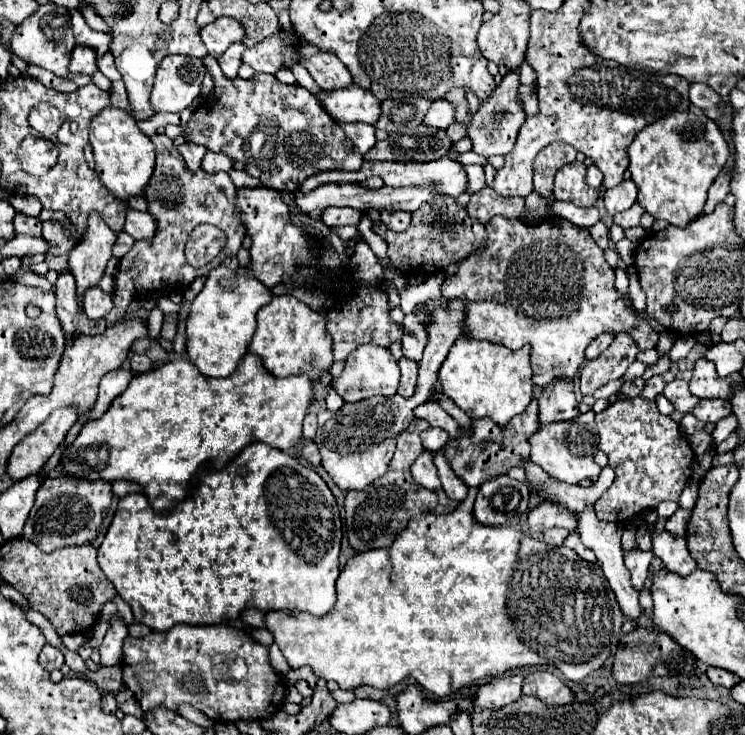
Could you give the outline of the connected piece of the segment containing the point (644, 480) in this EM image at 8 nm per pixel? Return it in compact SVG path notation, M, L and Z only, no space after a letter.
M660 376L646 380L644 390L632 400L620 400L596 414L600 432L600 450L608 456L608 464L616 472L614 484L594 502L594 512L604 522L628 522L662 500L678 502L686 482L692 476L694 450L680 432L678 422L664 416L656 408L656 396L664 390L666 382Z

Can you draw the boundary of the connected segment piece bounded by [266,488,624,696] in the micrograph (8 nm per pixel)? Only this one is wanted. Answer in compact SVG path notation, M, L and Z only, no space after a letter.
M470 488L468 498L460 502L460 506L450 512L450 514L422 514L412 518L412 522L396 536L396 542L384 550L368 550L368 554L356 554L350 558L340 572L336 580L336 592L338 600L334 608L326 616L314 616L308 612L268 612L266 614L266 626L274 634L276 644L280 646L284 658L292 668L302 668L302 666L312 666L312 670L324 678L324 680L334 680L340 684L342 690L354 690L360 684L376 686L376 688L390 688L402 682L404 678L416 678L418 684L436 694L436 696L448 696L462 686L470 686L482 678L490 676L502 676L508 670L516 668L526 668L526 666L556 666L566 680L570 682L582 682L590 672L598 670L610 656L612 650L616 650L620 642L620 628L624 622L624 614L616 602L616 596L612 594L608 580L604 578L602 570L598 564L594 568L582 560L574 550L566 546L546 546L540 540L534 540L526 536L524 532L508 532L508 528L490 528L482 526L472 518L472 506L476 498L478 488Z

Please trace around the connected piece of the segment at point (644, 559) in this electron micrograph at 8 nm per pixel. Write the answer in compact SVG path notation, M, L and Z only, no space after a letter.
M632 550L632 552L624 554L624 562L626 562L626 568L632 574L632 584L636 586L636 590L642 590L644 588L644 582L648 578L650 560L652 560L652 552Z

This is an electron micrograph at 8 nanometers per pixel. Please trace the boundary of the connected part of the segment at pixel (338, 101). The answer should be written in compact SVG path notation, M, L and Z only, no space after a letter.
M352 84L348 90L336 90L332 94L320 92L318 100L324 106L324 110L328 110L328 114L338 122L376 124L382 112L382 102L372 92L356 84Z

